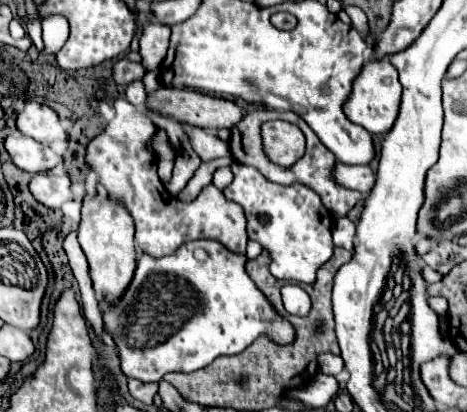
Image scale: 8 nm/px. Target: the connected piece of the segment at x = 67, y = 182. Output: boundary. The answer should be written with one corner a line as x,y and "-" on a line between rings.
35,175
31,179
31,193
35,195
35,199
39,203
43,203
45,207
51,207
51,209
57,209
61,207
65,201
71,201
73,199
73,193
71,193
71,179
67,175

